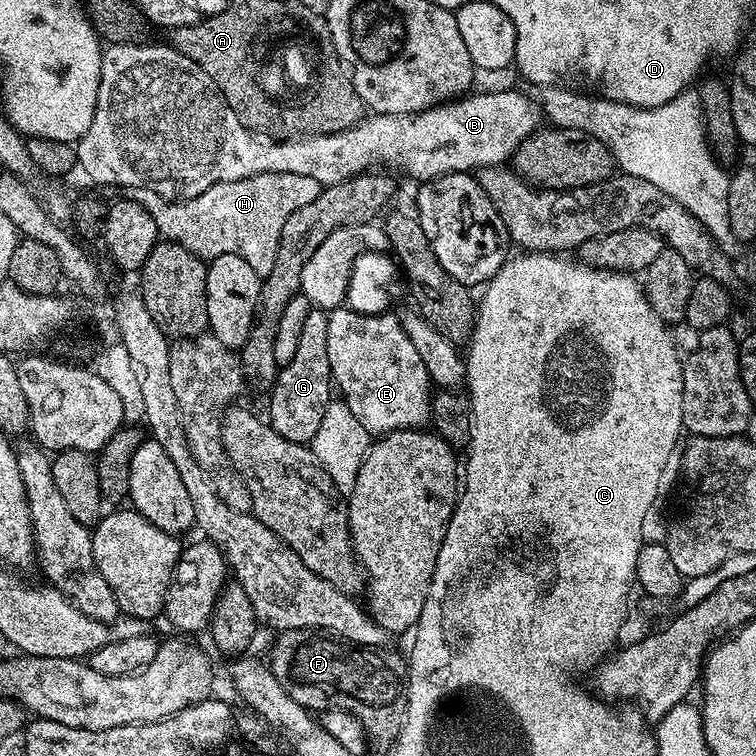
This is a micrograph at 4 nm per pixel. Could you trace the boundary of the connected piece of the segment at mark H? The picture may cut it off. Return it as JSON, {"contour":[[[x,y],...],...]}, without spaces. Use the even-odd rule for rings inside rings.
{"contour":[[[259,172],[256,176],[247,176],[241,180],[231,180],[210,186],[202,190],[202,194],[188,199],[165,199],[162,194],[149,188],[127,189],[127,199],[138,202],[154,218],[157,233],[165,241],[181,244],[186,250],[201,258],[211,258],[222,254],[238,254],[238,258],[246,258],[250,266],[262,278],[270,274],[274,266],[274,257],[278,254],[278,238],[282,238],[282,226],[286,226],[286,218],[298,210],[298,206],[306,206],[306,202],[314,202],[318,198],[321,184],[306,174],[290,174],[289,172]]]}

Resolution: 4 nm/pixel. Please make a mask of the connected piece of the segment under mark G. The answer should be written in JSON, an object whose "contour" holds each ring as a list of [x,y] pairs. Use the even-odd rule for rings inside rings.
{"contour":[[[314,306],[310,310],[306,323],[302,325],[298,350],[294,358],[277,371],[270,395],[266,419],[273,430],[295,444],[311,445],[314,434],[318,434],[318,426],[322,426],[322,418],[328,412],[328,404],[334,399],[328,353],[328,312],[325,309]]]}

